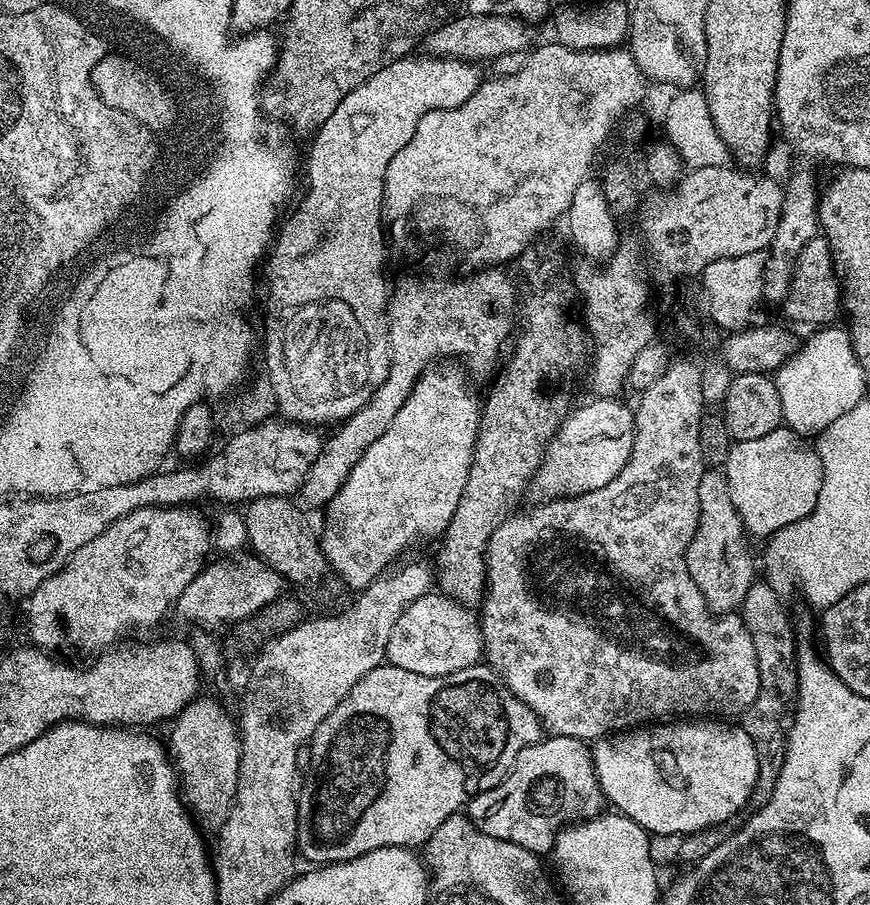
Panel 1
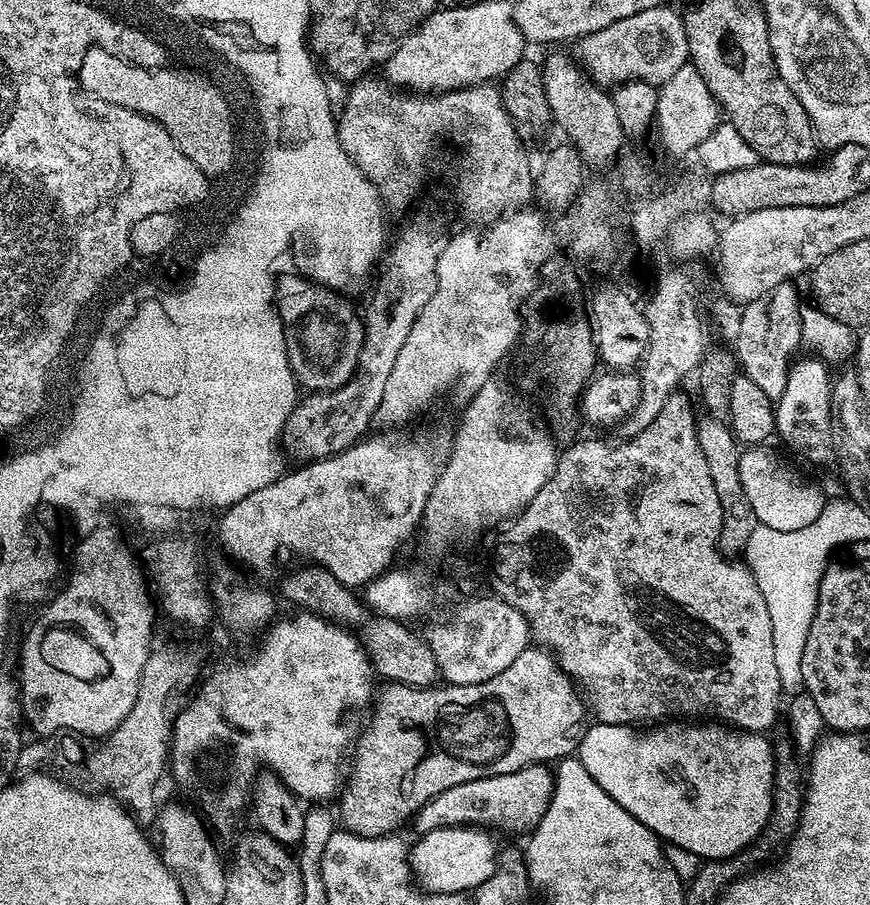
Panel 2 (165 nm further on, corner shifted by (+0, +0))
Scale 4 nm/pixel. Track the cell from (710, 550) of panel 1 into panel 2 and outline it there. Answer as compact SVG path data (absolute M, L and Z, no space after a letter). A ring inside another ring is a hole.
M701 419L696 425L696 433L698 442L702 446L702 454L706 454L706 467L710 470L710 478L714 478L714 490L718 490L718 502L722 502L720 547L728 554L743 553L746 542L750 534L754 534L758 521L754 509L750 506L750 498L746 498L746 490L742 490L741 449L738 447L738 441L723 420Z

